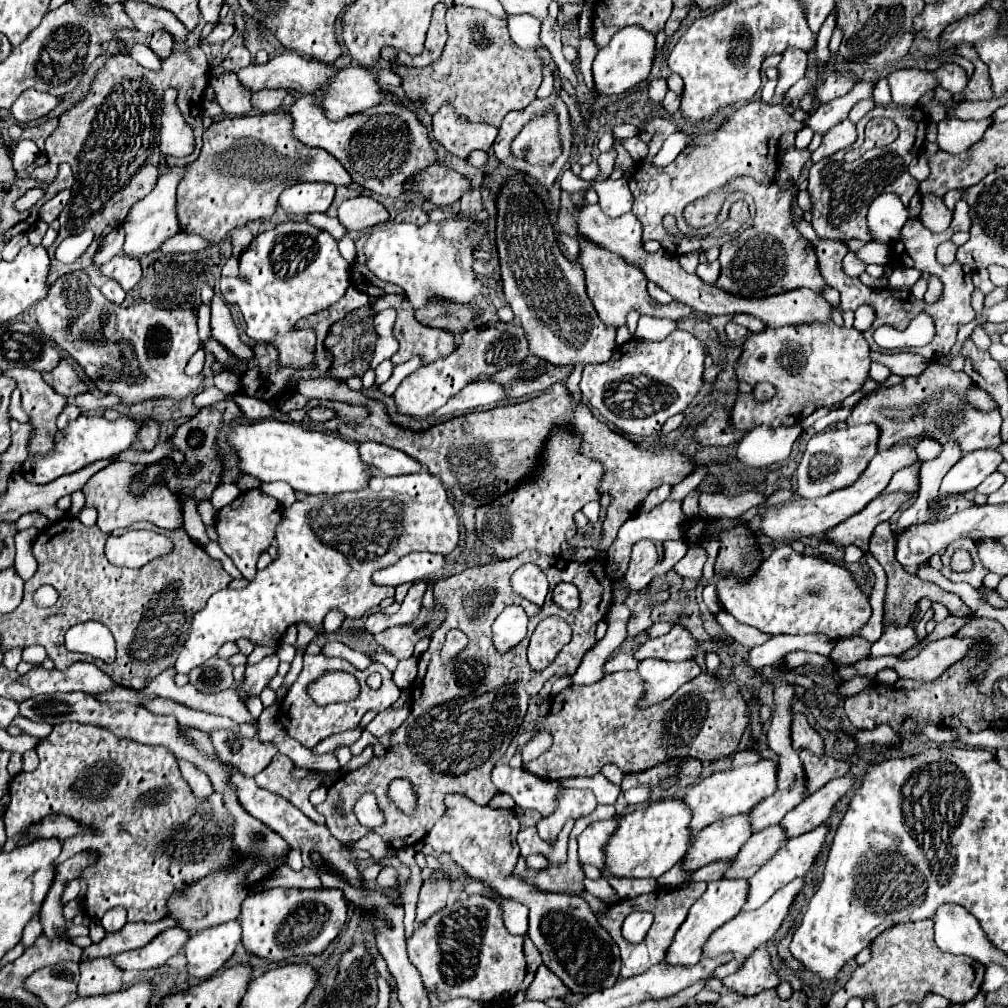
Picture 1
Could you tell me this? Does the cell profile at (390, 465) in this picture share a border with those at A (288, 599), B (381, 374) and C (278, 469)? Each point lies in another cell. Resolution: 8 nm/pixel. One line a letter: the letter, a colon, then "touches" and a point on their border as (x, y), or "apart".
A: touches (396, 475)
B: apart
C: touches (362, 460)

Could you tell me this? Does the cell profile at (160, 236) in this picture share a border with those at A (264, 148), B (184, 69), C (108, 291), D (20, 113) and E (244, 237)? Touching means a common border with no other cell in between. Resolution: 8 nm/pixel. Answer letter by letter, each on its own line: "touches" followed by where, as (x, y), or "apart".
A: touches (175, 200)
B: touches (140, 199)
C: apart
D: apart
E: apart

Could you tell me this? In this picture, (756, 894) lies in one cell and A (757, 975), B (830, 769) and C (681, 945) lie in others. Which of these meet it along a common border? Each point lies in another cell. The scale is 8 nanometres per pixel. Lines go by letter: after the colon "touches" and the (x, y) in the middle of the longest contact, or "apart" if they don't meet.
A: apart
B: apart
C: touches (746, 895)

